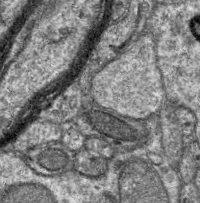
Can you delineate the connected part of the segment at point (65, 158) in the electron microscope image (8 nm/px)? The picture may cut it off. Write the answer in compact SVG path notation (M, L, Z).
M60 141L41 144L21 154L26 164L42 175L59 175L74 169L76 152Z

